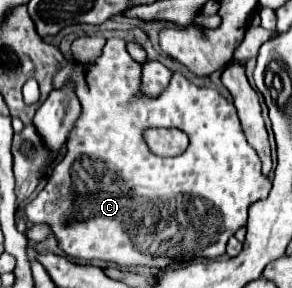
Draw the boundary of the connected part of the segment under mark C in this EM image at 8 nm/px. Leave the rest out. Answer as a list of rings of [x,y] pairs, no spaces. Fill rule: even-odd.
[[[110,38],[94,64],[68,60],[68,66],[56,74],[54,88],[60,88],[70,78],[82,104],[82,116],[76,120],[76,126],[68,136],[68,150],[64,158],[56,162],[48,184],[32,202],[16,210],[16,218],[52,226],[62,250],[68,256],[86,262],[100,260],[120,268],[148,266],[164,270],[178,262],[190,262],[196,256],[224,256],[228,238],[234,236],[240,226],[246,226],[248,206],[266,198],[272,188],[272,182],[260,170],[256,150],[252,150],[244,138],[234,104],[216,90],[194,86],[180,72],[174,72],[168,88],[158,98],[140,96],[140,64],[132,60],[122,38]],[[150,126],[184,130],[190,138],[188,148],[174,158],[152,154],[142,140],[144,128]]]

